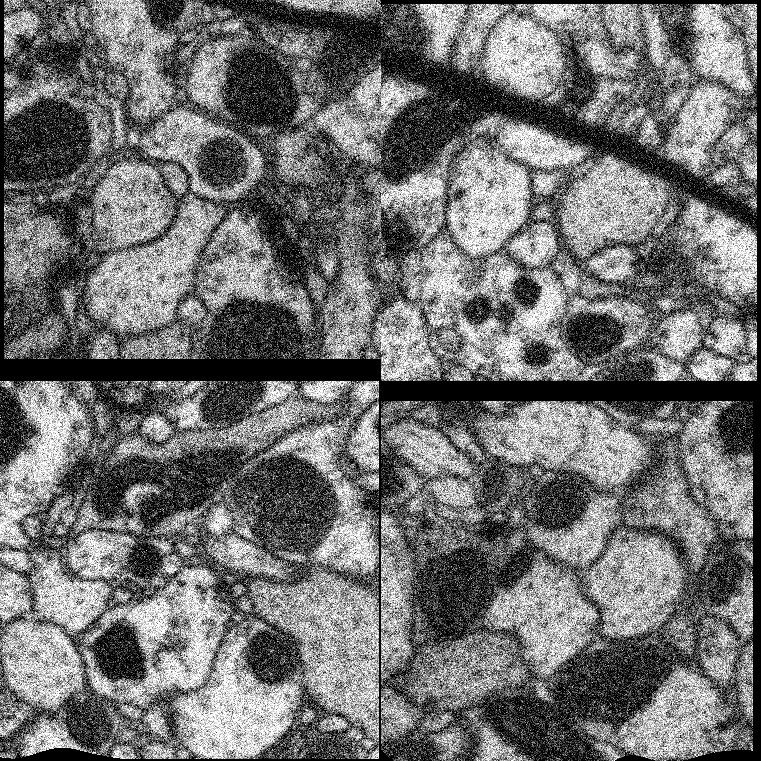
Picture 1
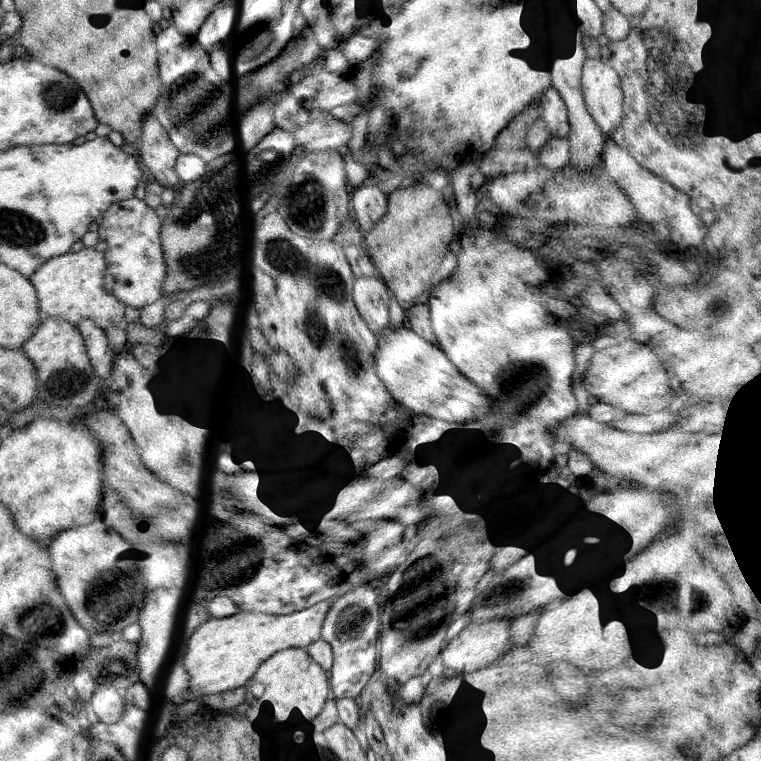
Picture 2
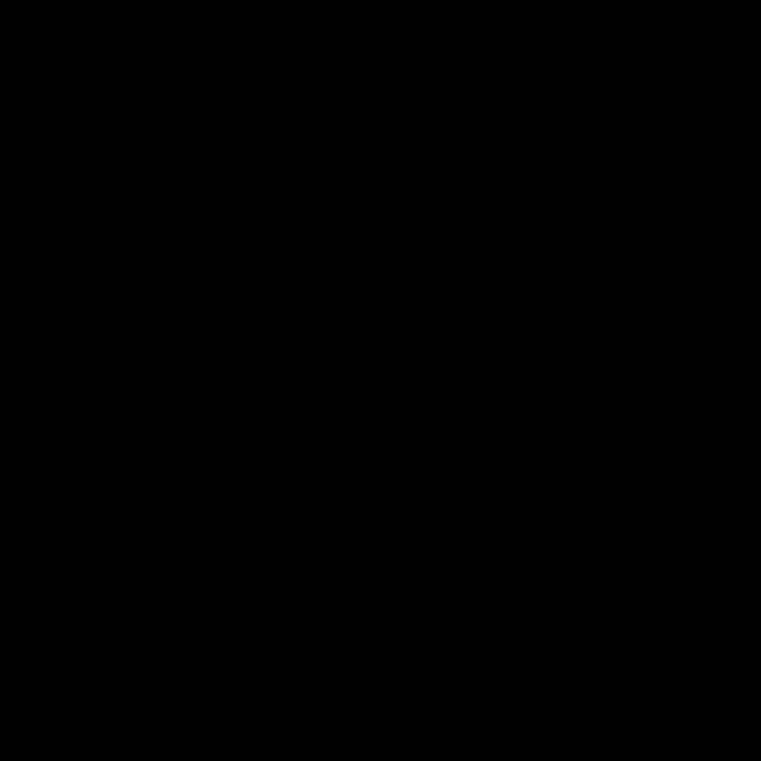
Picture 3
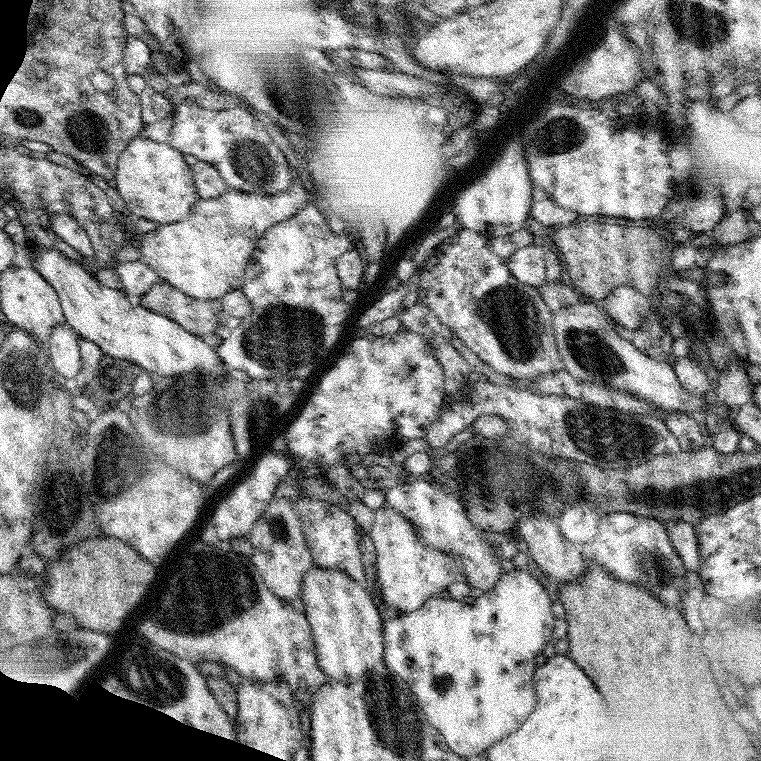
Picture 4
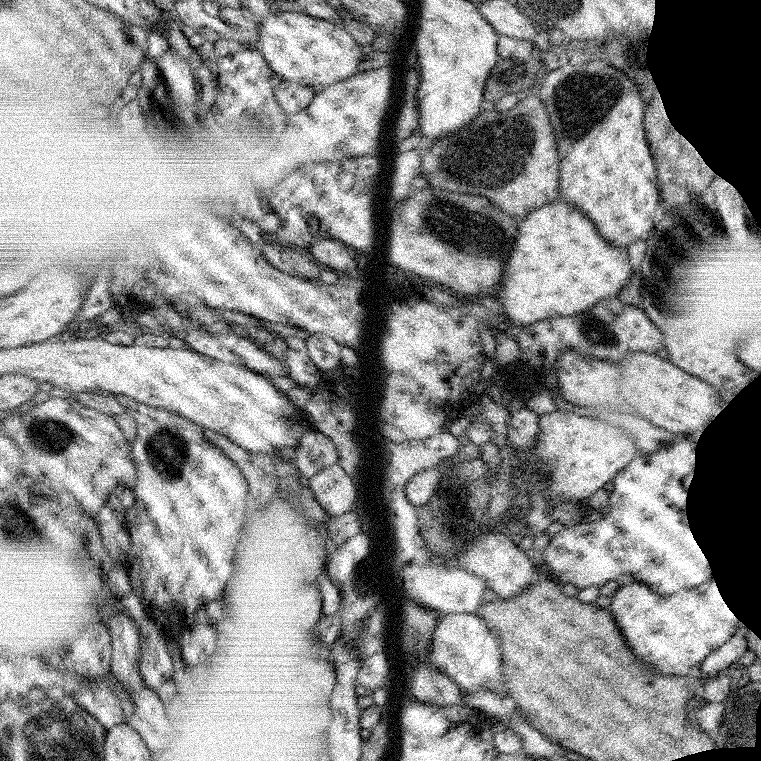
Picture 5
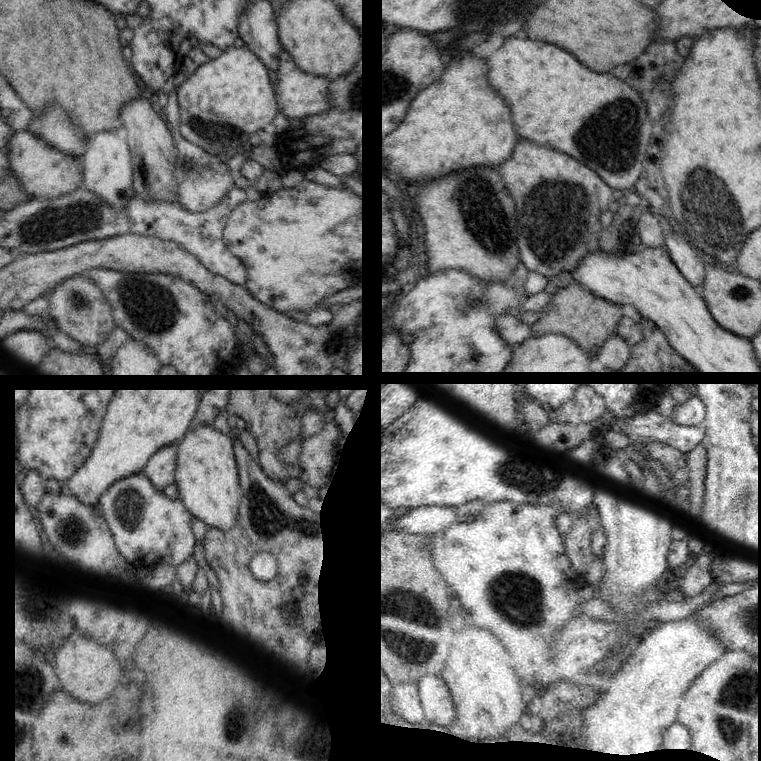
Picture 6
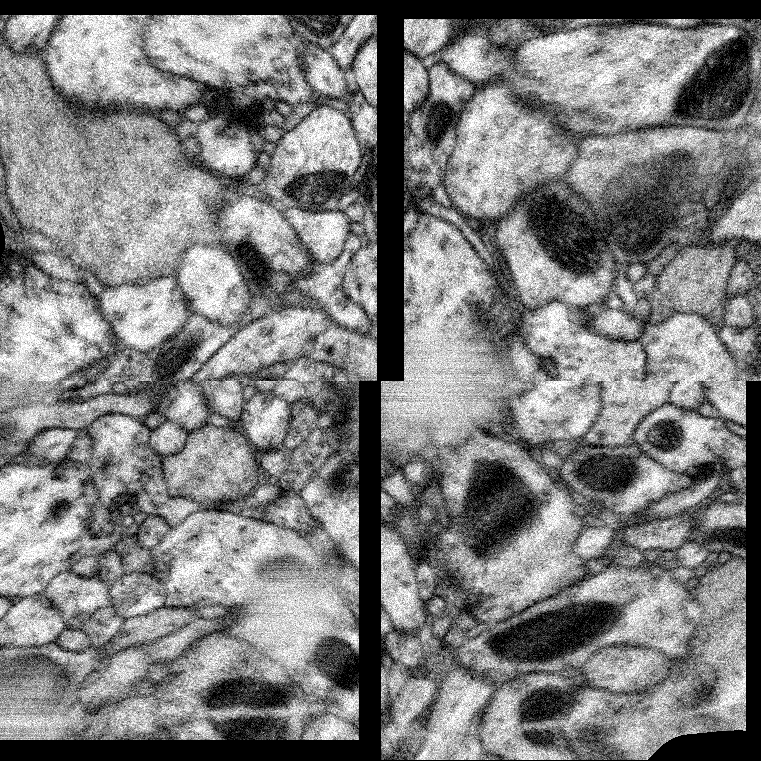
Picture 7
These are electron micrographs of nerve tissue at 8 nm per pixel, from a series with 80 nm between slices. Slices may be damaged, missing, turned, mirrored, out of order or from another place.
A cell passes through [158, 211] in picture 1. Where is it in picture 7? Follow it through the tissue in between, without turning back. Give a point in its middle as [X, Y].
[736, 387]

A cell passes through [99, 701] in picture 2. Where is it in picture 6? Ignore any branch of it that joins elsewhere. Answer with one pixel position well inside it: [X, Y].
[691, 264]

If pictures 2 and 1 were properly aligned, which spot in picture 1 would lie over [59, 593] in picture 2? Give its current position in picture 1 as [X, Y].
[549, 547]

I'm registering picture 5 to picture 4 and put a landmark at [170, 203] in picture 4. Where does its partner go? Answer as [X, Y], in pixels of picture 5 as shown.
[332, 74]

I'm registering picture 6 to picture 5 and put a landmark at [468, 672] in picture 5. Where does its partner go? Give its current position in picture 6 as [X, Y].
[36, 121]

